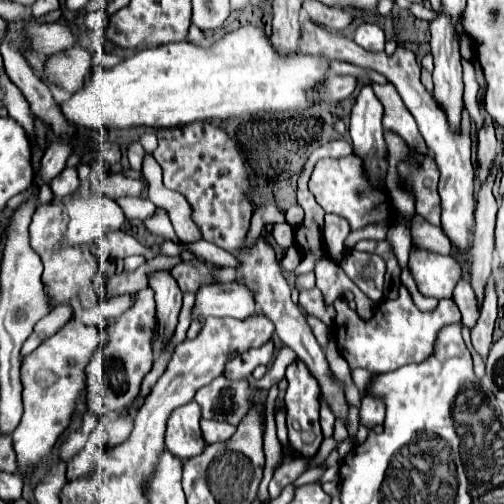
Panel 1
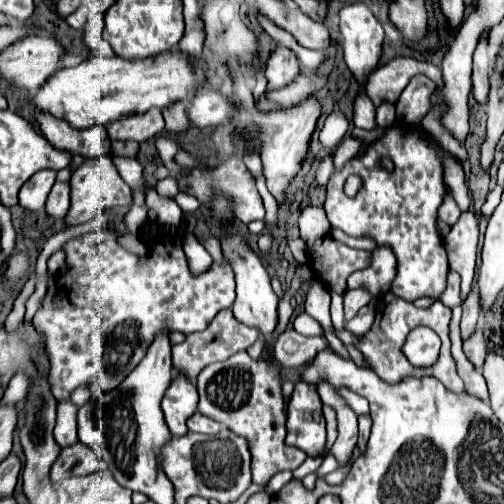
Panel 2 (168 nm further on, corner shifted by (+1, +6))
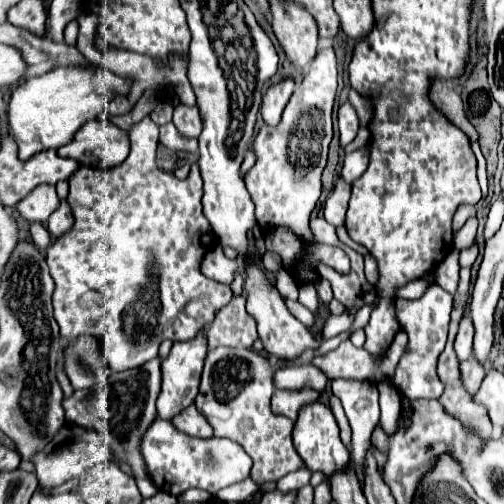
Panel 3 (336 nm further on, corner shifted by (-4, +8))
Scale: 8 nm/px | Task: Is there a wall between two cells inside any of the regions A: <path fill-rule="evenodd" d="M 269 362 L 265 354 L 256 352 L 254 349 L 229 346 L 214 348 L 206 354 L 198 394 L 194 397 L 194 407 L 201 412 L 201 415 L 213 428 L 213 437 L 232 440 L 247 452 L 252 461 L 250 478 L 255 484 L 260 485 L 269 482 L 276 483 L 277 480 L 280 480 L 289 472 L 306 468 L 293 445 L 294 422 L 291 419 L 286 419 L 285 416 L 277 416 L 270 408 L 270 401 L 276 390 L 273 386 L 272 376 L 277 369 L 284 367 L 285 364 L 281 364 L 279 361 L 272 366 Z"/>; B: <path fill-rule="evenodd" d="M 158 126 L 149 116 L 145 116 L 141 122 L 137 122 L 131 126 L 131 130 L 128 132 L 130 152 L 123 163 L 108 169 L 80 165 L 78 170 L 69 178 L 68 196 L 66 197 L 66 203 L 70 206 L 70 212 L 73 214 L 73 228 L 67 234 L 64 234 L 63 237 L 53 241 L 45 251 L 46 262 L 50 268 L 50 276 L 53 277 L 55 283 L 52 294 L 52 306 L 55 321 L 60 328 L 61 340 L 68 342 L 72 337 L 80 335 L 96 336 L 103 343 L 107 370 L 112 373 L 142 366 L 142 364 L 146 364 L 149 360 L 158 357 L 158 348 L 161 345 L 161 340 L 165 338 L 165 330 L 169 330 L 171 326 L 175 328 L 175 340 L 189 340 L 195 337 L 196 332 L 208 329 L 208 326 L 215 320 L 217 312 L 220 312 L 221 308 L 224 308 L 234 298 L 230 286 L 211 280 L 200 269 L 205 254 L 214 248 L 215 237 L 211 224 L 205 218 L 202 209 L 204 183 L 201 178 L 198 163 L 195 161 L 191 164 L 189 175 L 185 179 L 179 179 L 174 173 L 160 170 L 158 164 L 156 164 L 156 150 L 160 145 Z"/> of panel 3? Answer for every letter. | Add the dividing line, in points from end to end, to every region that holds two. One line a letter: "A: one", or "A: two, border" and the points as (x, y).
A: one
B: one

